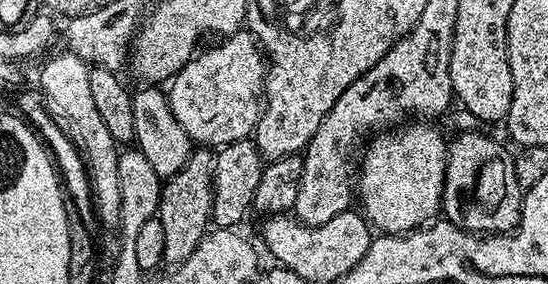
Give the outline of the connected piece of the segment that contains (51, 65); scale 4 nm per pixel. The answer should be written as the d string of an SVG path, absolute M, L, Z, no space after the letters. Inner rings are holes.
M72 53L57 55L45 63L41 71L41 87L39 94L45 104L54 125L67 137L67 141L77 150L81 162L85 164L85 175L89 179L89 189L93 197L96 218L105 223L116 224L119 220L119 157L121 151L103 125L103 117L99 117L99 108L91 97L90 64L82 61Z

